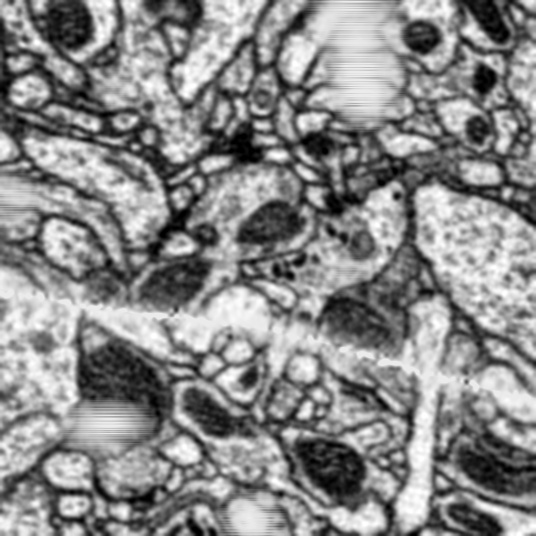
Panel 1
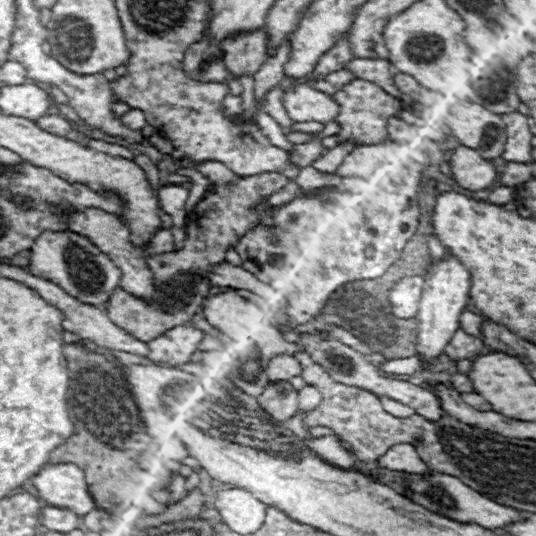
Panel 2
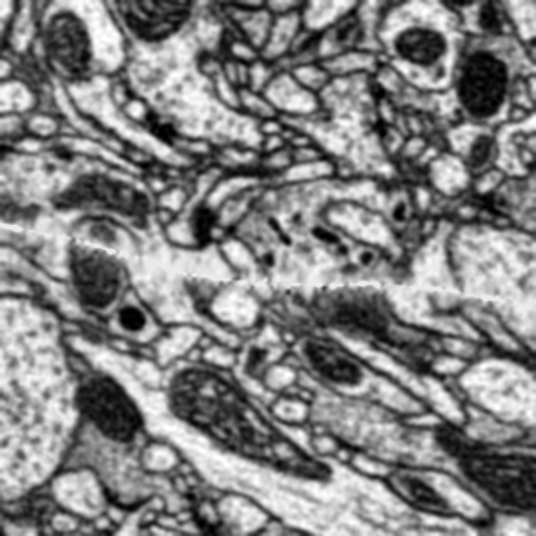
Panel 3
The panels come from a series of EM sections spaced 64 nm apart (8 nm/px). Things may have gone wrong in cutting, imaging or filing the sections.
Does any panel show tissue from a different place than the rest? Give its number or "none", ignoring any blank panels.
none

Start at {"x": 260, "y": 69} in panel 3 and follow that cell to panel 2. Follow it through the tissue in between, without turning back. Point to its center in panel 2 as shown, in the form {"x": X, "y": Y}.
{"x": 274, "y": 106}

